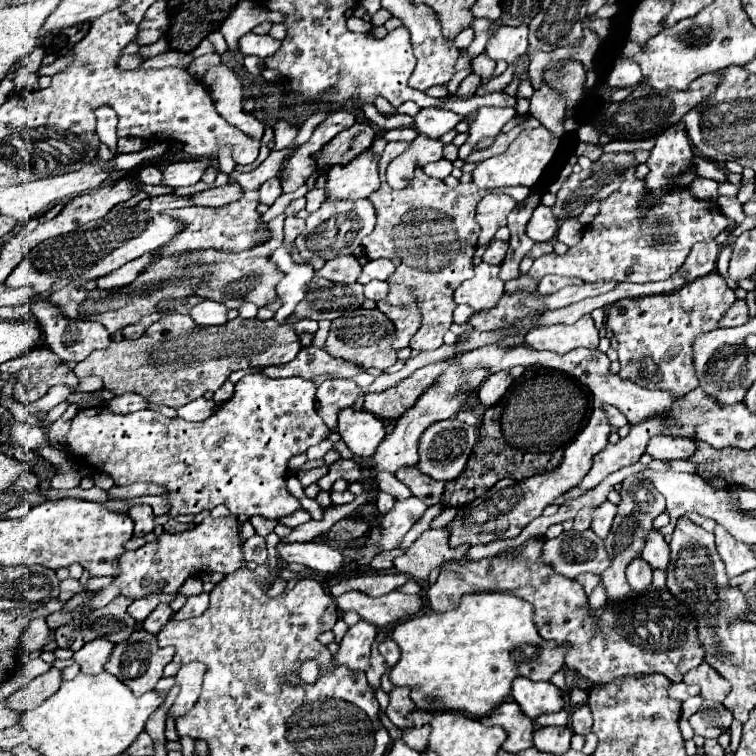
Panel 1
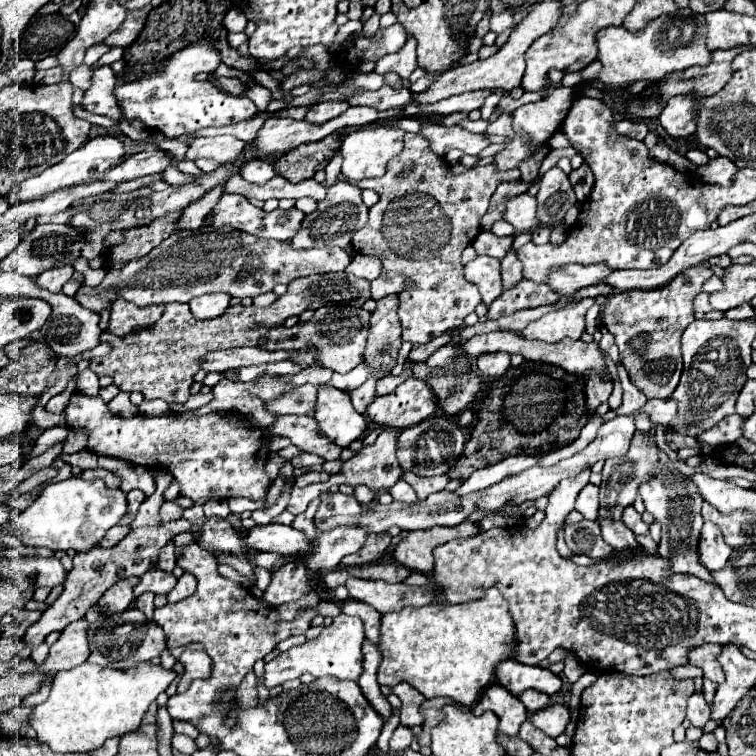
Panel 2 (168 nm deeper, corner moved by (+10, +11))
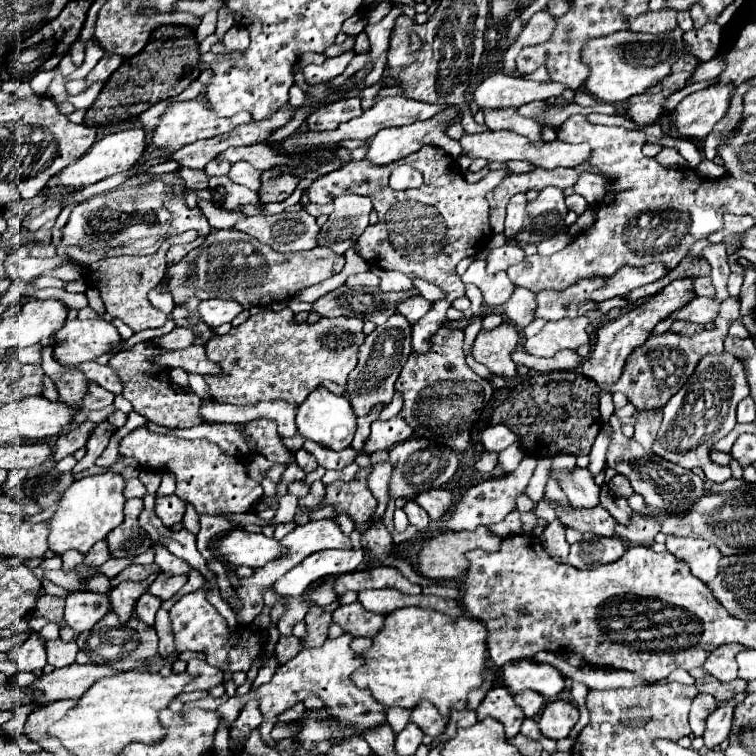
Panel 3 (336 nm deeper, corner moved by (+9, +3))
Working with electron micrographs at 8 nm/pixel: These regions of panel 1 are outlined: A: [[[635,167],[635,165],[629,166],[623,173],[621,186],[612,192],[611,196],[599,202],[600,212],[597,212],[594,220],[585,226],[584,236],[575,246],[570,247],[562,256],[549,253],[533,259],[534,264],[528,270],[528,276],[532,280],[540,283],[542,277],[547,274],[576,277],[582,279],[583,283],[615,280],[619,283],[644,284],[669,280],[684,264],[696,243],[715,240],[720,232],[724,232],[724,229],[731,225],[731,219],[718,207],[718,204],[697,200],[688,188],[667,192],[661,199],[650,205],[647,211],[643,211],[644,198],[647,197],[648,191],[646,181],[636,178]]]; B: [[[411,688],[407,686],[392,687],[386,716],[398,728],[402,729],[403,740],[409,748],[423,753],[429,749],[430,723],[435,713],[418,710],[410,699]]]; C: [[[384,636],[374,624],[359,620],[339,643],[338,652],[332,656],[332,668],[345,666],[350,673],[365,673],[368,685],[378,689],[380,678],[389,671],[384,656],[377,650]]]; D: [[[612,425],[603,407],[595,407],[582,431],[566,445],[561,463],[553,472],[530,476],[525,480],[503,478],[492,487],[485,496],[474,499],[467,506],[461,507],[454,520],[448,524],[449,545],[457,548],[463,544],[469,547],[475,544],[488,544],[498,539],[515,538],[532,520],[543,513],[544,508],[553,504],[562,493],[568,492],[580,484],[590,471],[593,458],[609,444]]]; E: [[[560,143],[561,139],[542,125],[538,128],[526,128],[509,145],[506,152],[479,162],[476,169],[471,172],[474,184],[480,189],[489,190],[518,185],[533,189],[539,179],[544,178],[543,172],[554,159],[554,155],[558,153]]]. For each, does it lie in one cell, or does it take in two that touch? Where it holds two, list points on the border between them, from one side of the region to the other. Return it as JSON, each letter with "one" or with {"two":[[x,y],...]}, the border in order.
{"A":"one","B":{"two":[[416,709],[406,718],[412,724],[411,726],[402,729]]},"C":{"two":[[381,631],[372,643],[369,668],[364,672]]},"D":"one","E":"one"}

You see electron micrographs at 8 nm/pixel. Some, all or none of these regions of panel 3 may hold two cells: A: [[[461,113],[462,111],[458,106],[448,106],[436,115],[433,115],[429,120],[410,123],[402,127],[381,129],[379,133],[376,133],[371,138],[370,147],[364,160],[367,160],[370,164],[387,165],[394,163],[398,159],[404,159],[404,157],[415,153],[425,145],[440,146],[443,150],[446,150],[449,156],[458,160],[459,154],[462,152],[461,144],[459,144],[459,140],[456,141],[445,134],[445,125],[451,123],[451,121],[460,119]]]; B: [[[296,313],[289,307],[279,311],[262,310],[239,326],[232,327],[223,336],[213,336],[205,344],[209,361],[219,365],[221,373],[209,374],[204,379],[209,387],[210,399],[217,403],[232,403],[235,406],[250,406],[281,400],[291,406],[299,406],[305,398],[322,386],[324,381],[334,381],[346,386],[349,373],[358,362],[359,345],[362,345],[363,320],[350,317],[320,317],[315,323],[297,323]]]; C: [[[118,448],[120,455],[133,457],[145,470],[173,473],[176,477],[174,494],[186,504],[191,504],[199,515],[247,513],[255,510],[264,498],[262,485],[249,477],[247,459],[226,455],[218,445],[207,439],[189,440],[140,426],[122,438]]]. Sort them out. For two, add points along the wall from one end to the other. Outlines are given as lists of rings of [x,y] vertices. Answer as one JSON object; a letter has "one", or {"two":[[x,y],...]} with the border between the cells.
{"A":"one","B":"one","C":"one"}

